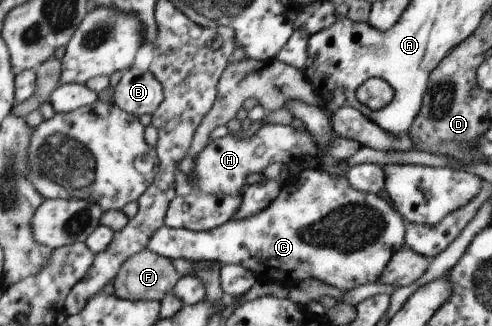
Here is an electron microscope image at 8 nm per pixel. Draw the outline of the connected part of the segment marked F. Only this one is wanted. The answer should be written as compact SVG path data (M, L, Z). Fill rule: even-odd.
M147 249L128 257L119 265L118 275L113 279L113 295L124 300L153 300L160 302L163 297L172 291L173 286L180 278L175 271L171 260Z

